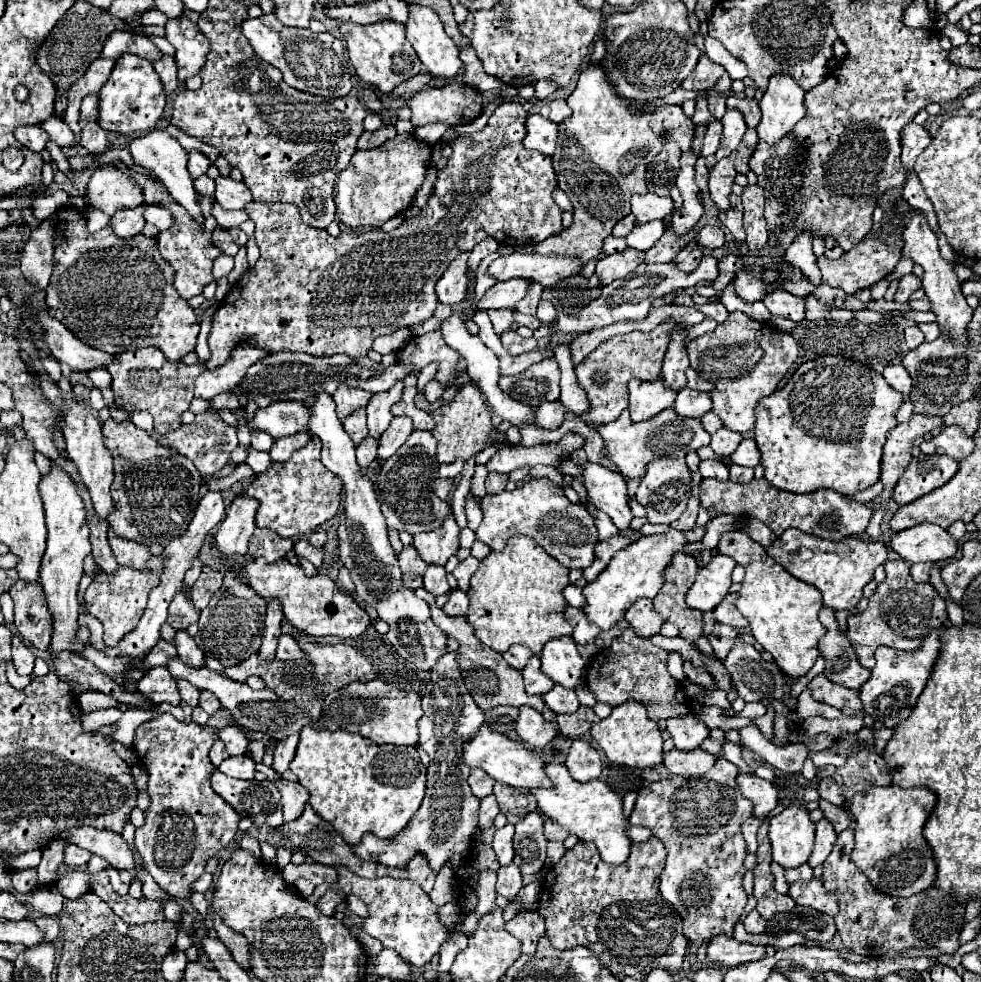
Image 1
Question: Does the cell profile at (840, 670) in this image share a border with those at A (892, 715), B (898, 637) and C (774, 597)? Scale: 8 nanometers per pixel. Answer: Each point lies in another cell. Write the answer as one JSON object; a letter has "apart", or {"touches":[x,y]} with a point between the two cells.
{"A":{"touches":[865,681]},"B":{"touches":[854,654]},"C":{"touches":[826,630]}}

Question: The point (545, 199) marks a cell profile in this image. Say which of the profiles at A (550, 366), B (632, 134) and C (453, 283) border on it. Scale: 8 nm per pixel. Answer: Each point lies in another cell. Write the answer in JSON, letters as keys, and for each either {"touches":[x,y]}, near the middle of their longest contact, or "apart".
{"A":"apart","B":{"touches":[554,171]},"C":{"touches":[444,271]}}

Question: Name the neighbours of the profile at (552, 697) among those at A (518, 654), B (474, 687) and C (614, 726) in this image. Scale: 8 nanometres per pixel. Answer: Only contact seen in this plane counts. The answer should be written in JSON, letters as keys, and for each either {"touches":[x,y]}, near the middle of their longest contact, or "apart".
{"A":"apart","B":{"touches":[547,707]},"C":"apart"}

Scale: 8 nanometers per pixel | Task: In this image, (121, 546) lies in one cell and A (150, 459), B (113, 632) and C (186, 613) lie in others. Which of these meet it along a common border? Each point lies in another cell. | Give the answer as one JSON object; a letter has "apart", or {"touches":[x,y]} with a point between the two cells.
{"A":{"touches":[127,537]},"B":{"touches":[136,567]},"C":"apart"}

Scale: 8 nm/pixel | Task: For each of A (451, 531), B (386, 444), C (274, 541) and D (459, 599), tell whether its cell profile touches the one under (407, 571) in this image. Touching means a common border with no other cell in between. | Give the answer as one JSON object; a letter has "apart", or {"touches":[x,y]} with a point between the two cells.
{"A":{"touches":[419,555]},"B":"apart","C":"apart","D":"apart"}

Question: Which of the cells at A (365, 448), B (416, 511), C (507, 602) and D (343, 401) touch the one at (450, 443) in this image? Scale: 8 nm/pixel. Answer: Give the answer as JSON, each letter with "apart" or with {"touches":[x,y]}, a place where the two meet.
{"A":"apart","B":{"touches":[435,448]},"C":"apart","D":"apart"}

